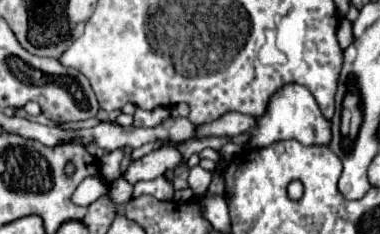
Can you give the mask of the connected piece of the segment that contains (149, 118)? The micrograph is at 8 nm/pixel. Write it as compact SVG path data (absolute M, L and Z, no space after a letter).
M157 107L153 111L137 109L133 115L135 117L133 127L157 127L159 123L163 123L163 119L167 119L167 115L171 115L171 111L167 107Z

